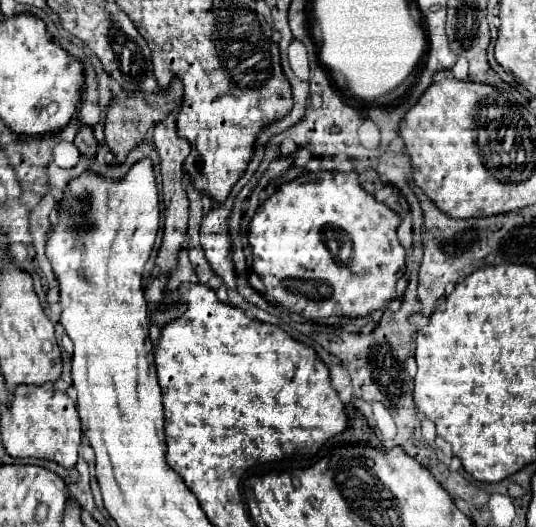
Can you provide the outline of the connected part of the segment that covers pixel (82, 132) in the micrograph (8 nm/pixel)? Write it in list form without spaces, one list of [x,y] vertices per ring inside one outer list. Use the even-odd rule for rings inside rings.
[[[81,125],[81,127],[79,127],[79,131],[77,131],[77,135],[75,135],[75,145],[77,145],[77,149],[79,149],[81,155],[93,157],[93,155],[97,153],[97,141],[95,141],[95,137],[93,137],[91,127],[87,127],[87,125]]]

